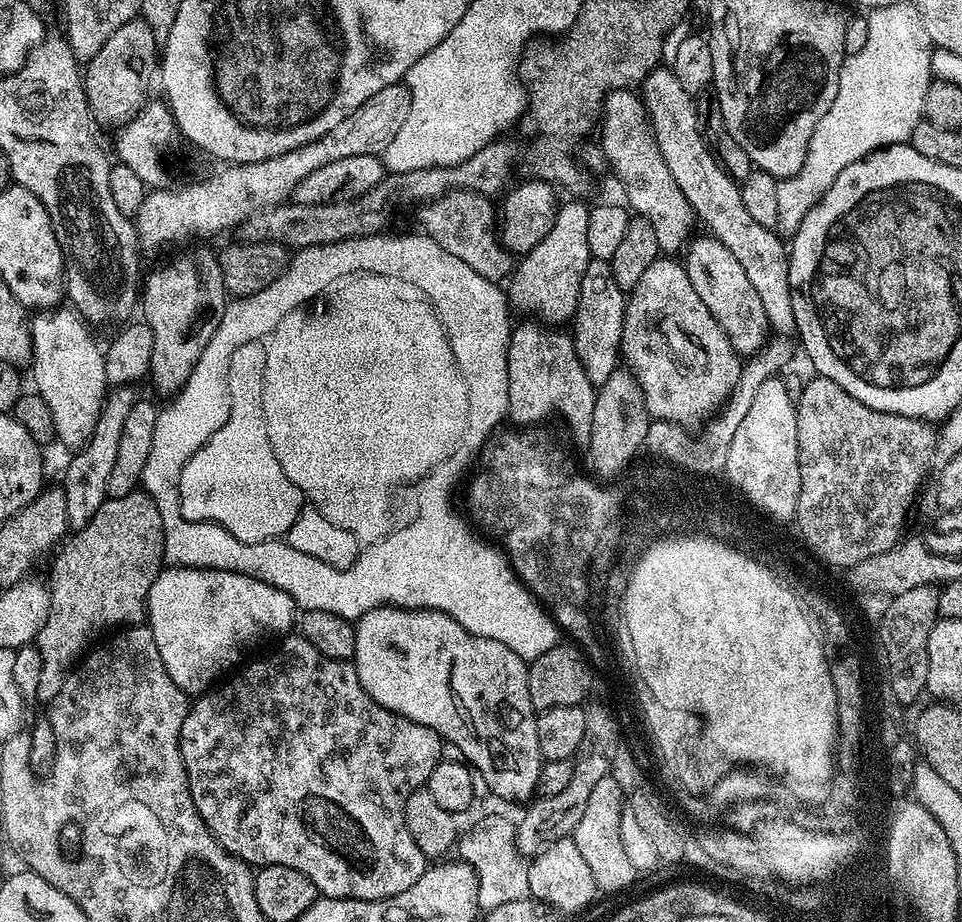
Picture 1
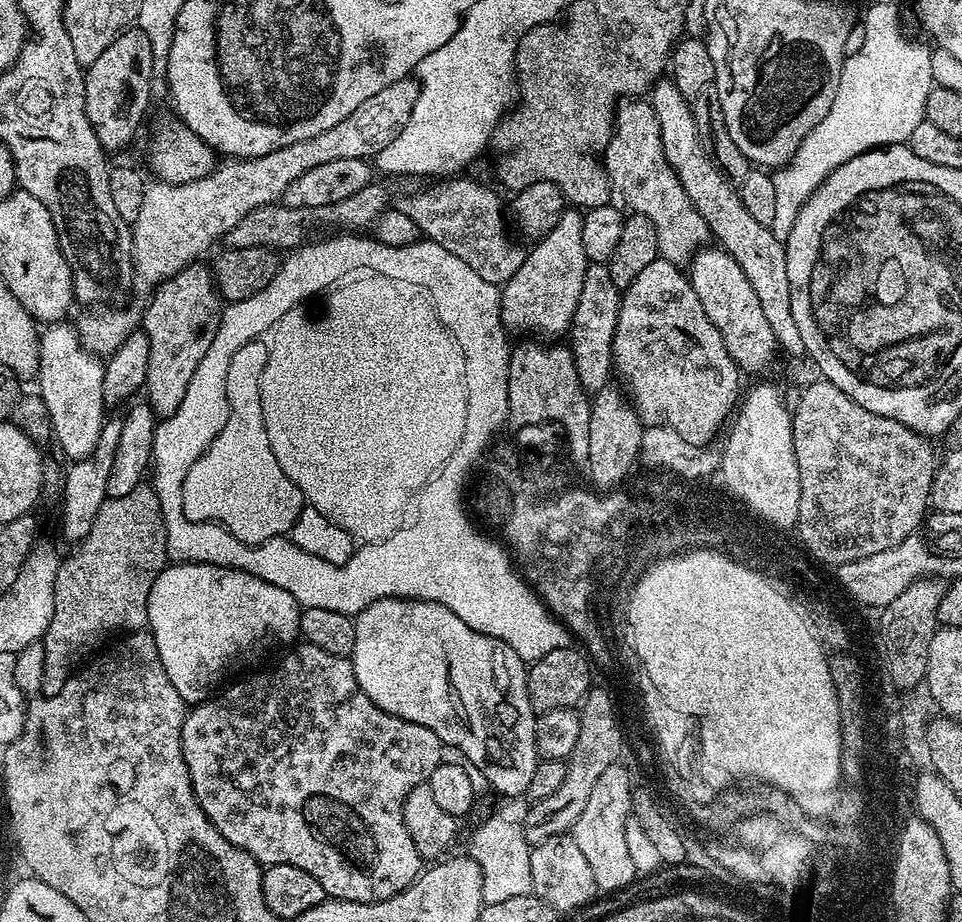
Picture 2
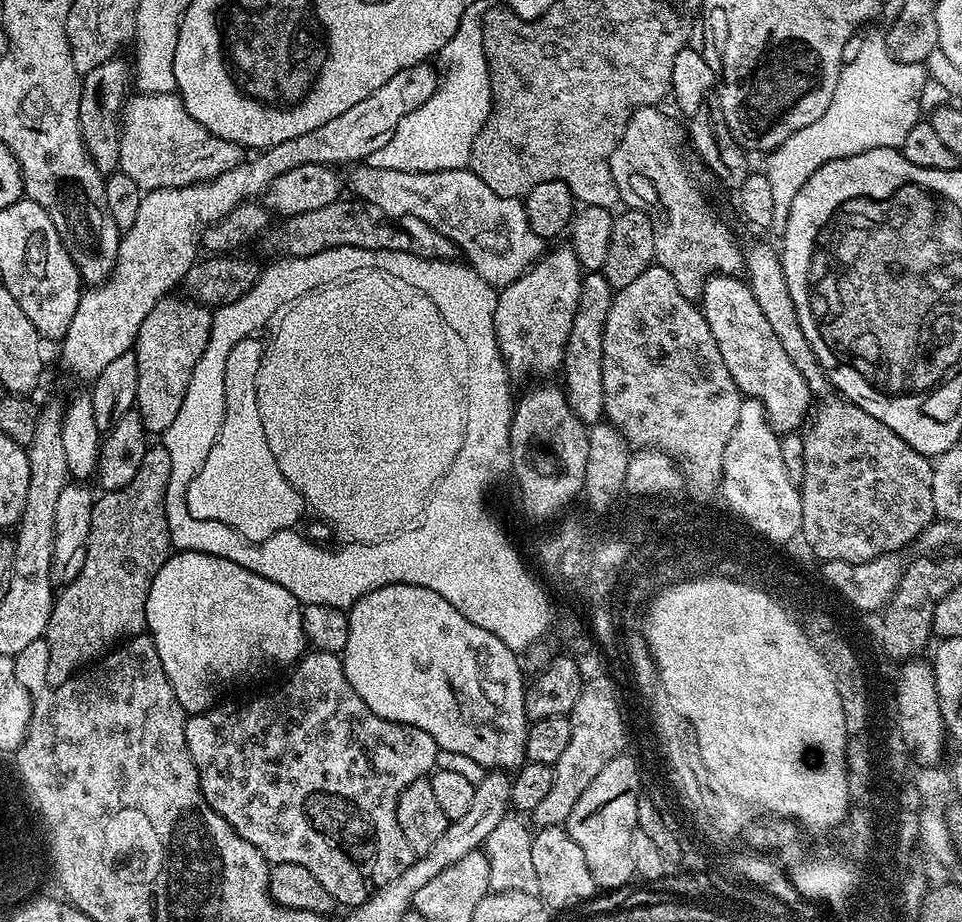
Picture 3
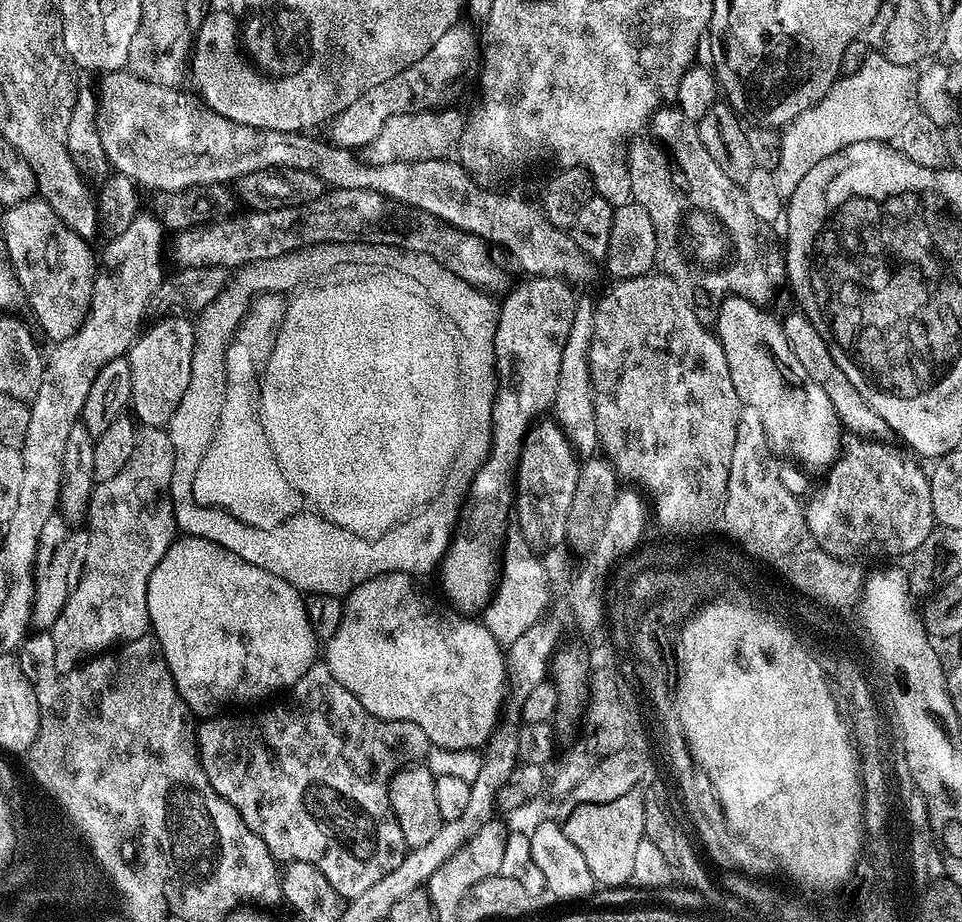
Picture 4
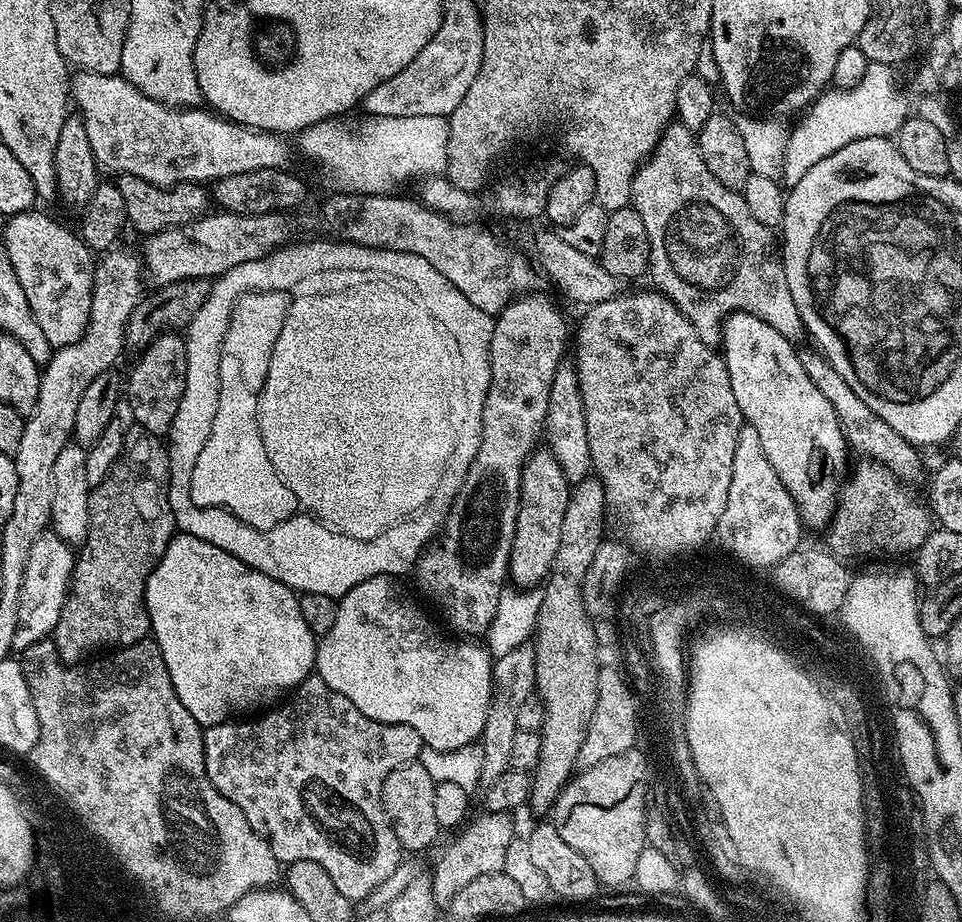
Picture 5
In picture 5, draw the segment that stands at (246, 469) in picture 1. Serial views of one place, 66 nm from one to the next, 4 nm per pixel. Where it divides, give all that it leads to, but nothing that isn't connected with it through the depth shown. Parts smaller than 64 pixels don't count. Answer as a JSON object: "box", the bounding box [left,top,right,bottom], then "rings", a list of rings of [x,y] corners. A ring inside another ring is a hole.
{"box":[190,290,297,530],"rings":[[[257,290],[241,296],[232,312],[224,345],[220,347],[222,390],[218,394],[218,414],[214,430],[198,454],[194,474],[190,474],[190,498],[203,508],[226,508],[242,522],[258,530],[270,530],[297,515],[294,490],[282,482],[266,454],[256,417],[256,404],[266,382],[274,342],[286,322],[290,296],[288,292]]]}

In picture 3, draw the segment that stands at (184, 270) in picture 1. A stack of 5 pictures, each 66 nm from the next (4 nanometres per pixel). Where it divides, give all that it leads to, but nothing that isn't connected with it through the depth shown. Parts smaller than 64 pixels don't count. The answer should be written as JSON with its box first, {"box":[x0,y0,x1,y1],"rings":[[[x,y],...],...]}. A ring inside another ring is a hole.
{"box":[134,295,212,434],"rings":[[[176,295],[164,296],[154,306],[154,310],[146,314],[134,345],[138,362],[135,411],[140,413],[144,429],[149,434],[163,434],[170,422],[174,422],[182,407],[182,398],[186,398],[190,374],[194,374],[194,365],[198,358],[202,358],[202,350],[206,350],[206,342],[210,338],[212,312],[191,298]]]}

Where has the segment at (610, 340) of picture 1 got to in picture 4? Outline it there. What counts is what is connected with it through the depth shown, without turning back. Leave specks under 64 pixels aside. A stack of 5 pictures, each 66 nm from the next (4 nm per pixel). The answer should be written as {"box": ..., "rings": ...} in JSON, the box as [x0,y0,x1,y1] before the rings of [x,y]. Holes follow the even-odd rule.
{"box":[551,295,596,458],"rings":[[[581,295],[577,299],[574,326],[570,326],[566,347],[562,349],[562,367],[558,369],[558,390],[554,394],[551,407],[556,423],[571,440],[573,448],[584,458],[589,457],[593,449],[593,425],[596,423],[594,414],[596,394],[592,390],[592,375],[590,374],[590,344],[594,338],[595,309],[593,297]]]}

